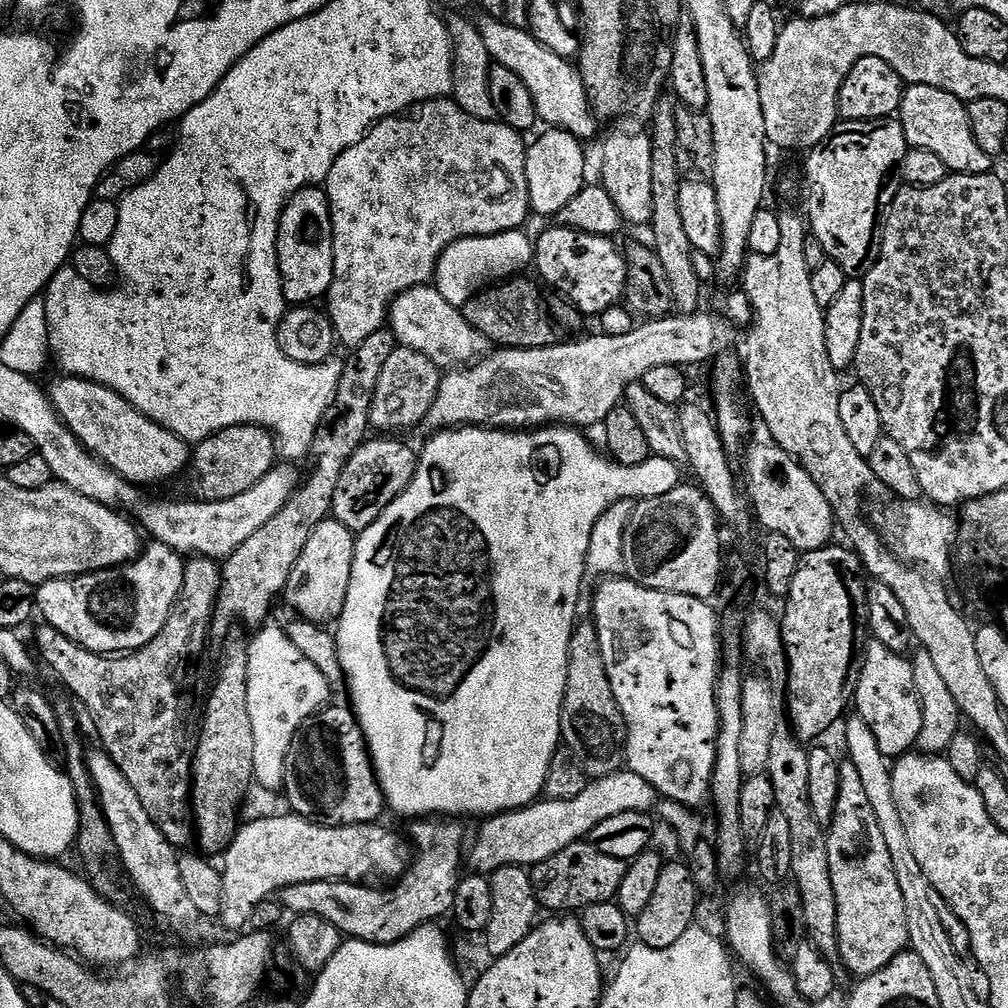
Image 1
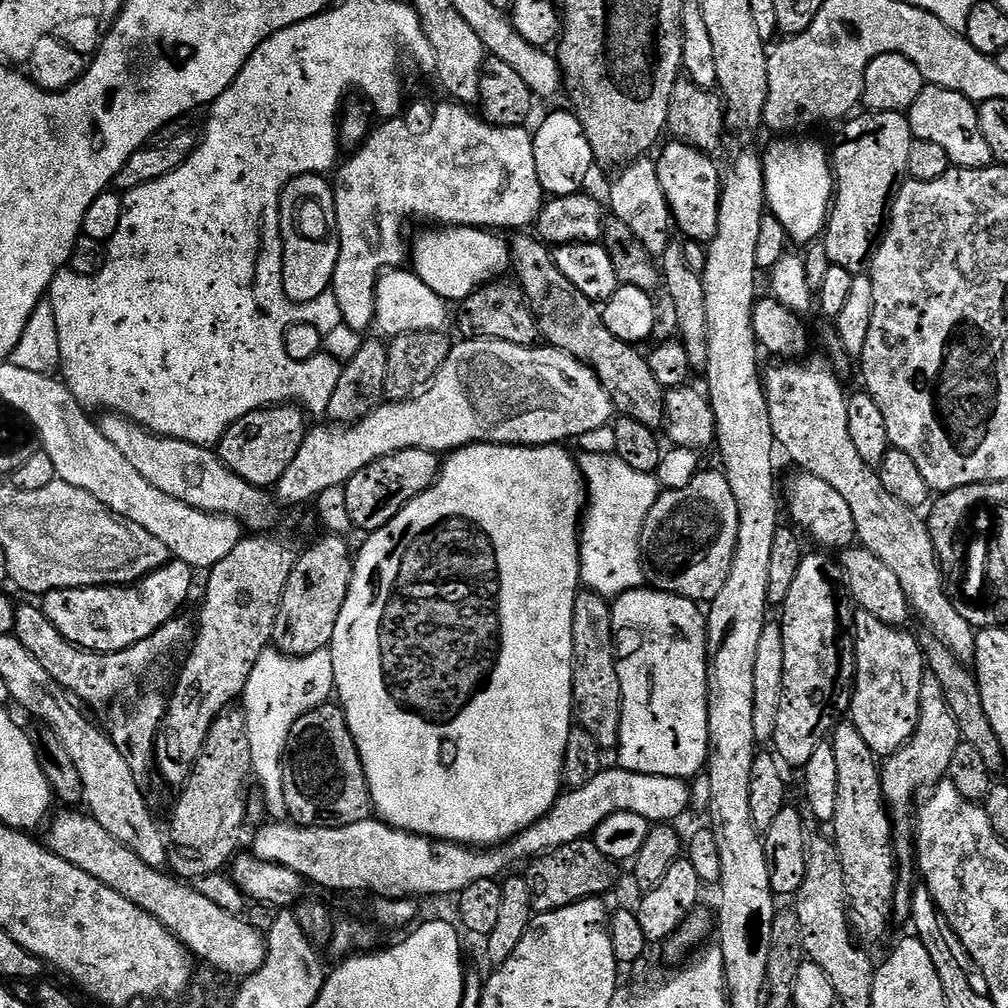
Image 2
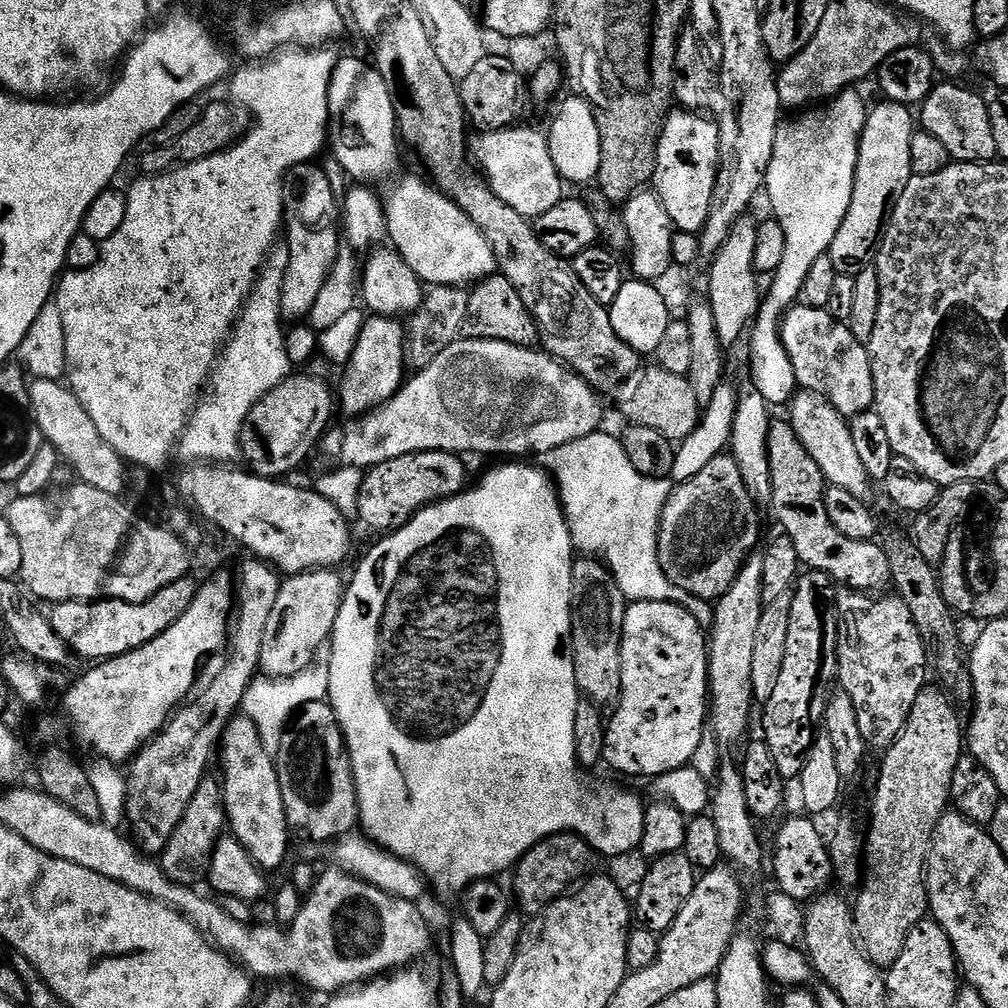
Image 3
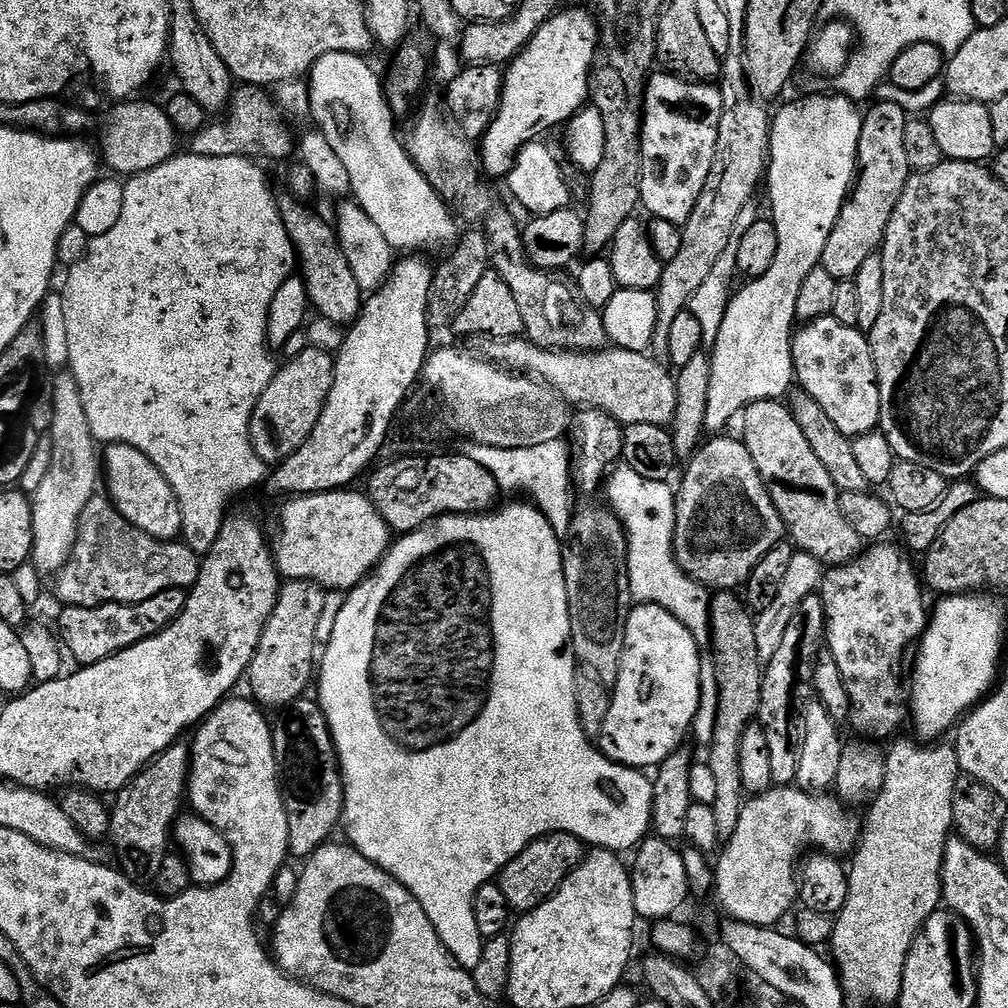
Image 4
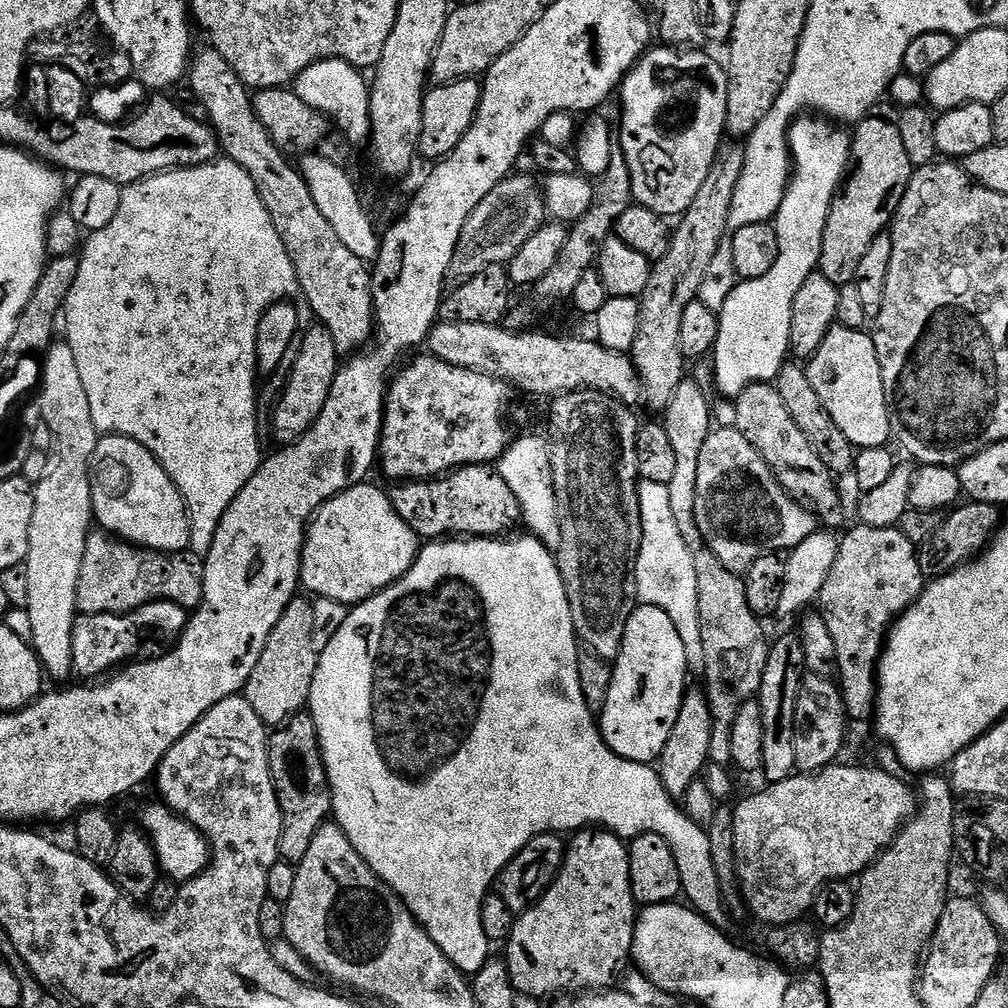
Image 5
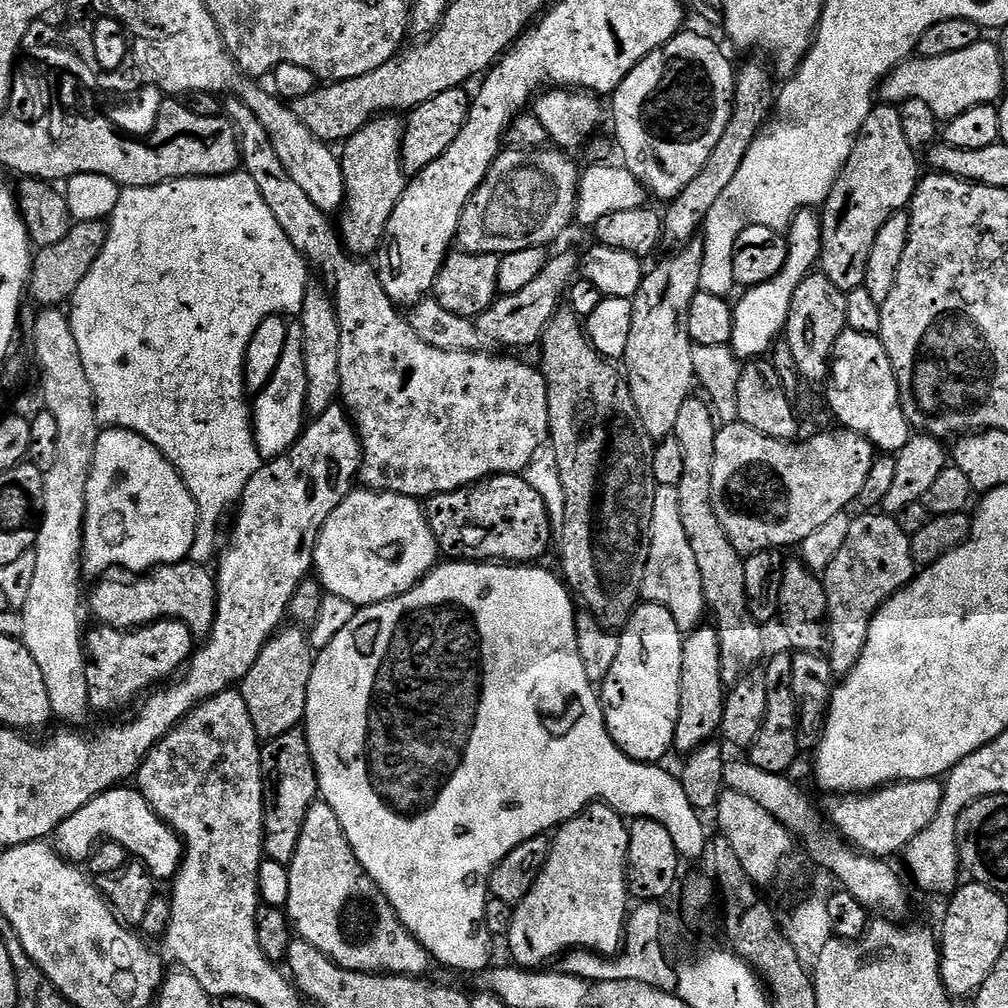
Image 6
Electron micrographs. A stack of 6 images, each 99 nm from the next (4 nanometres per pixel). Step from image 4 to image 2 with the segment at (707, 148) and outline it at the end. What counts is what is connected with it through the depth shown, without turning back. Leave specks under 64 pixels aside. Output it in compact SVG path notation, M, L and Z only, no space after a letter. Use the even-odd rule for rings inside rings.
M671 143L663 145L664 153L656 160L658 182L662 182L662 190L679 235L681 232L681 237L707 246L714 234L718 234L722 168L720 172L719 166L712 161L715 159L707 152L700 152L689 144Z

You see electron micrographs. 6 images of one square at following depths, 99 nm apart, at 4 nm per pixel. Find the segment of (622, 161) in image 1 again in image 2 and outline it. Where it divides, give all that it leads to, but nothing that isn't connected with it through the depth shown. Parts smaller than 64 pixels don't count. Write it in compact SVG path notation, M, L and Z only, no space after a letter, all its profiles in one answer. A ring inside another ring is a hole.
M652 158L635 160L633 164L621 167L619 172L620 177L613 182L612 193L608 196L609 202L612 203L611 215L626 222L626 226L630 226L634 238L642 242L642 246L650 255L663 257L668 245L674 240L674 221L670 206L666 202L666 194L662 190L662 182L658 182L656 160Z

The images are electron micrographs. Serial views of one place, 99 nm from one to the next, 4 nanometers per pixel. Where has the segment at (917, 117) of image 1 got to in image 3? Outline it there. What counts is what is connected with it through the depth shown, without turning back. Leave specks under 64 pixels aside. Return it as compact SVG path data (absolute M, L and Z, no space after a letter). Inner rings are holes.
M960 82L944 83L948 84L937 83L931 94L924 99L924 103L919 105L919 127L925 132L934 134L934 138L938 138L938 142L946 146L948 155L953 161L965 164L995 161L997 154L994 146L994 130L990 126L987 99L956 84Z

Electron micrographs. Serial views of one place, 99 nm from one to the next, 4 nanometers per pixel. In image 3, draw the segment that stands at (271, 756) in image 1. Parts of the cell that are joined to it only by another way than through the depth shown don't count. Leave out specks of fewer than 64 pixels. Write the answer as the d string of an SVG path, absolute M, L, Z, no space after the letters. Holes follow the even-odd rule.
M321 654L312 661L306 670L294 674L290 678L272 679L270 676L261 675L253 680L252 685L246 690L242 705L243 715L250 718L250 722L257 727L262 746L268 753L275 754L282 742L284 733L298 709L306 706L306 702L328 700L328 687L330 686L330 666L328 656Z

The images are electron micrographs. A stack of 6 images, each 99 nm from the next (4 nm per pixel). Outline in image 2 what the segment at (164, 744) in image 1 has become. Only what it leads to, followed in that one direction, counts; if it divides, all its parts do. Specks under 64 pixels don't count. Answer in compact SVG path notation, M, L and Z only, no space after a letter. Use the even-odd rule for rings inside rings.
M21 602L17 603L15 607L16 626L14 635L16 640L22 642L22 646L26 646L26 650L30 650L30 654L34 654L36 661L45 668L46 674L50 674L50 678L54 678L54 682L58 682L65 692L71 694L77 701L83 702L89 709L92 707L96 711L97 717L95 716L95 719L107 732L108 738L114 742L114 746L118 746L123 760L130 765L130 770L134 770L134 778L141 782L147 781L148 771L151 773L154 768L156 735L160 729L162 718L168 709L169 698L169 693L165 689L163 692L158 685L151 684L148 680L155 678L156 663L163 656L168 656L171 652L181 651L180 653L183 653L191 645L194 639L193 617L191 620L190 617L184 616L185 614L177 614L154 634L150 634L150 638L146 638L126 650L92 652L89 648L77 648L75 644L69 642L56 629L54 622L50 622L50 618L46 618L43 607L36 605L35 608L32 604L21 604Z

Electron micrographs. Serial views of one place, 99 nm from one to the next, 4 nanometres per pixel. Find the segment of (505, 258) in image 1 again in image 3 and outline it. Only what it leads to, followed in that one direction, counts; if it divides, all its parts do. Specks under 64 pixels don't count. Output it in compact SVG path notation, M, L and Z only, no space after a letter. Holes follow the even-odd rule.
M404 178L384 194L389 241L421 283L463 287L497 271L494 252L474 222L448 196L418 178Z

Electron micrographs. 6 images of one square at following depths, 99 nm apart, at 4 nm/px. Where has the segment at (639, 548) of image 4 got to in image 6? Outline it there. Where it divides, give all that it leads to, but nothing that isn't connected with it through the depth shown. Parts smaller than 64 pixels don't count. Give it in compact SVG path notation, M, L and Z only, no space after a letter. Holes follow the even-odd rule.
M657 487L652 493L654 514L648 539L648 561L644 571L641 597L649 604L657 604L670 610L670 618L682 634L701 627L706 616L702 574L698 574L698 562L694 562L694 550L690 550L690 538L682 527L682 510L678 510L678 490Z

